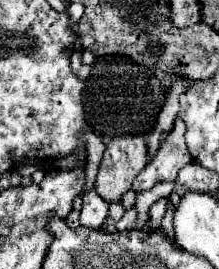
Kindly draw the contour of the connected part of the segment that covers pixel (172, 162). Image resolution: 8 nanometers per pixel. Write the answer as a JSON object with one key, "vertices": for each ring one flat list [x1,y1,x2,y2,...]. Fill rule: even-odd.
{"vertices":[[176,118,172,132,166,134,158,152,150,158,148,166,136,176,132,190,142,192,160,182,176,180,178,170,182,166,186,166,190,160,192,160,192,156,188,154,188,148,184,142,184,122,180,118]]}

